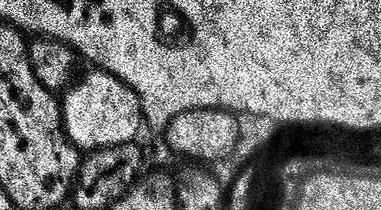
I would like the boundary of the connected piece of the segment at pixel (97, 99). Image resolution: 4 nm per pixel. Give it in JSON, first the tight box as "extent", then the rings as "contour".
{"extent":[59,68,142,151],"contour":[[[98,68],[91,72],[69,85],[63,94],[64,101],[62,97],[59,102],[65,137],[80,151],[109,149],[115,145],[131,146],[142,126],[140,100],[129,85],[114,75]]]}

